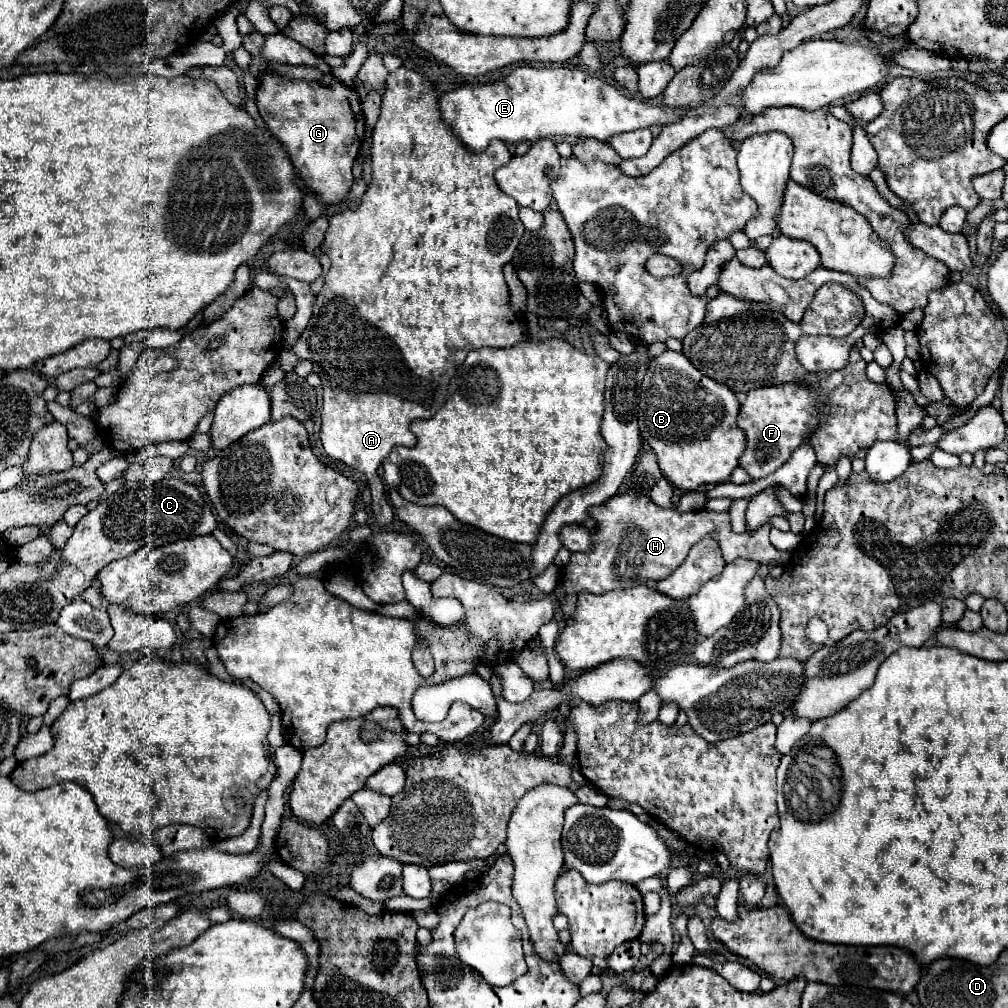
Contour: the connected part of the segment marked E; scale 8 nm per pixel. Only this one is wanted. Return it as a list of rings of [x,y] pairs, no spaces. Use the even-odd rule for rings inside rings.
[[[520,66],[510,76],[494,84],[472,84],[462,86],[454,92],[446,92],[440,98],[440,110],[444,122],[454,130],[454,134],[468,144],[470,150],[482,152],[492,140],[504,140],[506,144],[518,142],[536,142],[540,138],[554,136],[578,136],[578,138],[596,138],[608,142],[610,136],[620,132],[632,132],[638,128],[650,126],[668,126],[680,122],[694,108],[664,108],[664,104],[650,104],[642,98],[630,98],[620,88],[600,80],[580,68],[530,68]]]

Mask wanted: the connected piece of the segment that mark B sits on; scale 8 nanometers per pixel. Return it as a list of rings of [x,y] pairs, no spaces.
[[[666,350],[664,354],[652,358],[640,392],[640,436],[658,456],[658,466],[674,488],[698,490],[704,484],[720,484],[730,478],[746,448],[744,432],[736,424],[738,412],[740,402],[736,400],[736,394],[730,388],[724,388],[724,384],[698,372],[682,352]]]

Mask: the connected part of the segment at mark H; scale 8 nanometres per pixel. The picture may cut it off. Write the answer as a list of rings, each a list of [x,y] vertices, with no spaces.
[[[628,490],[626,494],[612,496],[606,504],[590,508],[590,516],[598,522],[596,548],[590,554],[572,554],[570,562],[562,570],[562,590],[564,598],[560,600],[560,610],[564,620],[572,620],[576,610],[578,594],[588,590],[594,594],[604,594],[608,590],[624,590],[630,586],[646,584],[648,580],[664,580],[674,568],[688,556],[690,546],[700,542],[710,532],[718,532],[718,542],[726,562],[736,558],[750,558],[760,564],[778,564],[784,566],[790,560],[790,552],[776,550],[768,538],[770,524],[744,534],[734,534],[730,530],[728,514],[718,514],[712,510],[698,510],[682,514],[672,508],[660,508],[644,494]]]

